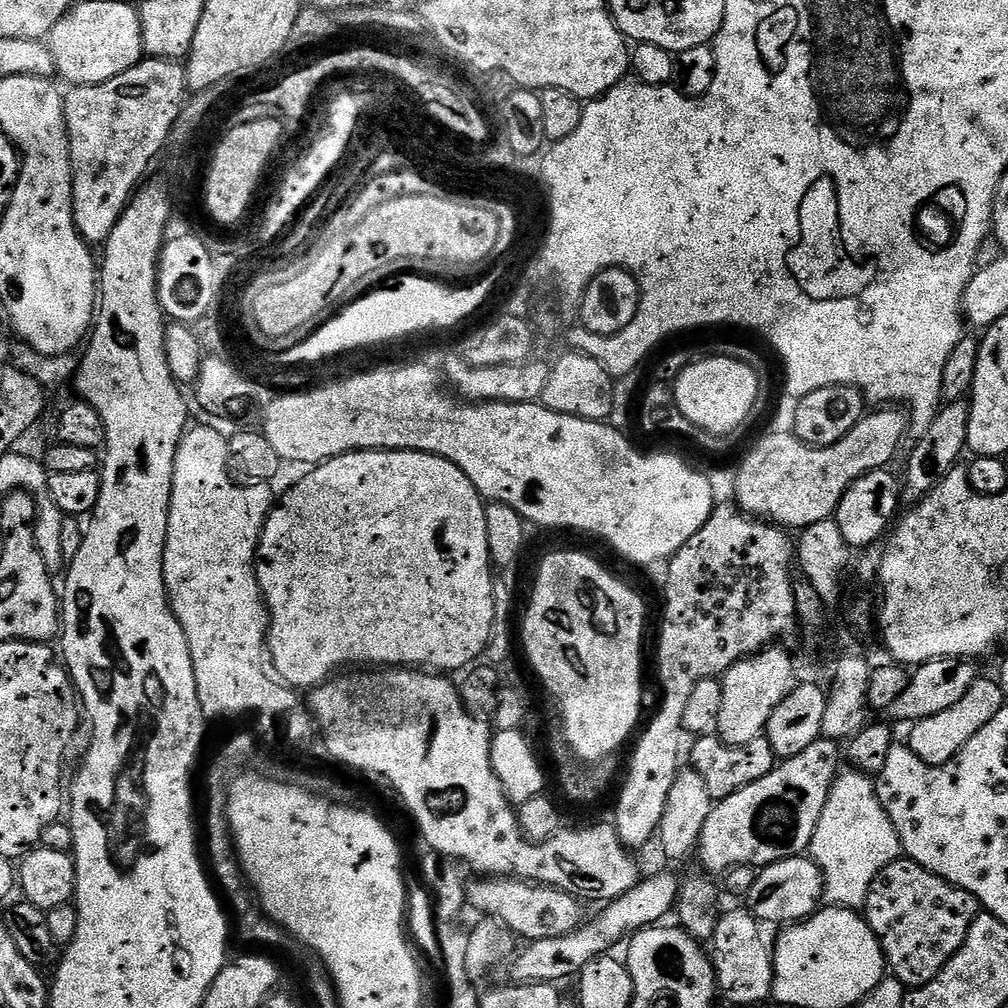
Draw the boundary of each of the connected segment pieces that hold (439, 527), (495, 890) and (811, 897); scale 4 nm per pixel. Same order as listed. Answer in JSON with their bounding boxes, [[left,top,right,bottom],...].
[[256,450,497,690],[468,878,582,942],[746,855,824,926]]

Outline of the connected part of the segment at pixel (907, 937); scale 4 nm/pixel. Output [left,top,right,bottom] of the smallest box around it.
[862,858,981,990]

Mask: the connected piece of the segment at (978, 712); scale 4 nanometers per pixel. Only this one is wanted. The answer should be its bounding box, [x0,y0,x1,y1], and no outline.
[906,678,1006,764]

